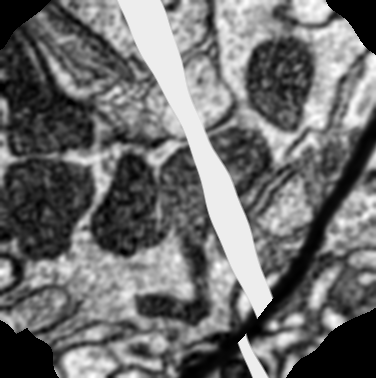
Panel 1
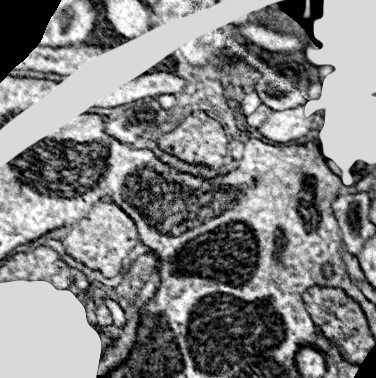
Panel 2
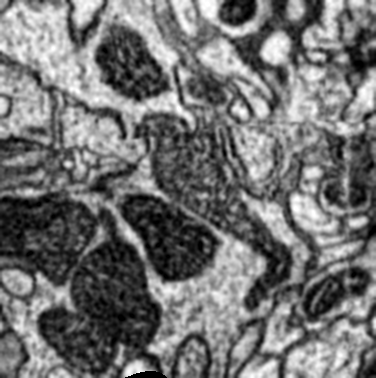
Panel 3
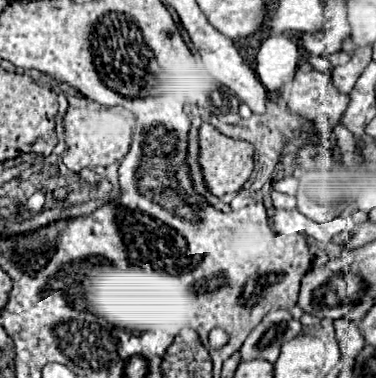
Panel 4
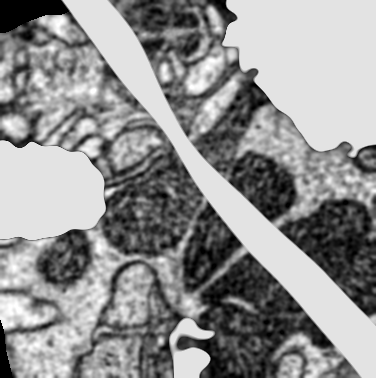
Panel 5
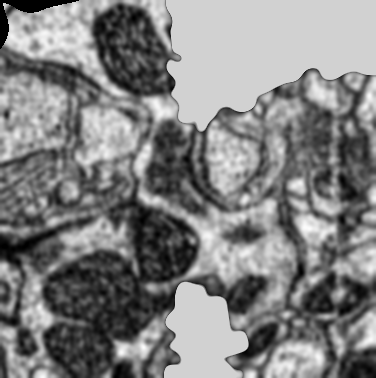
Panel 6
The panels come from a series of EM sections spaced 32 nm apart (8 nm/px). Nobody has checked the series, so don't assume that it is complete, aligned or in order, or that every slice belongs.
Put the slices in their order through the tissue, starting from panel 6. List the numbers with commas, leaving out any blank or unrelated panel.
6, 4, 2, 1, 3, 5

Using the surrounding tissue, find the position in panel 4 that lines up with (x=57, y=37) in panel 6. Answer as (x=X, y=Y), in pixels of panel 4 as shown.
(x=47, y=41)

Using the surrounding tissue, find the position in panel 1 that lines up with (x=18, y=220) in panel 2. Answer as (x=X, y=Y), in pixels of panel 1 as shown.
(x=237, y=16)

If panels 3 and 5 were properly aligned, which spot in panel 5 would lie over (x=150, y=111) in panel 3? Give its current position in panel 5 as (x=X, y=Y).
(x=102, y=237)

